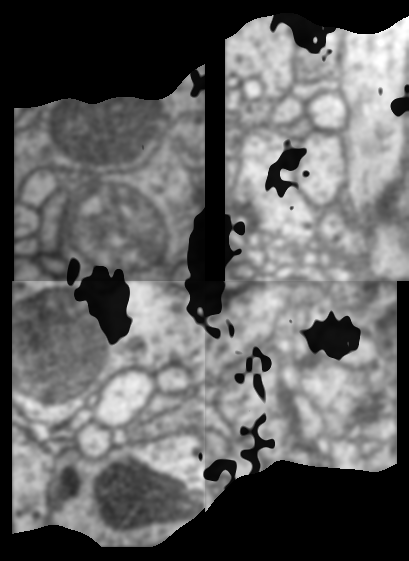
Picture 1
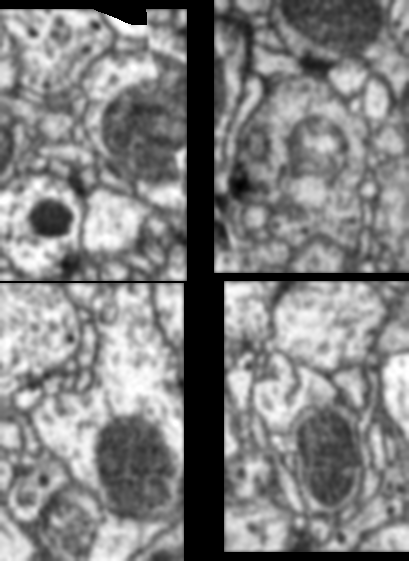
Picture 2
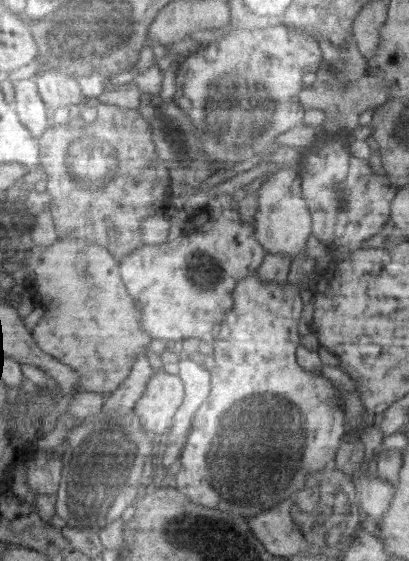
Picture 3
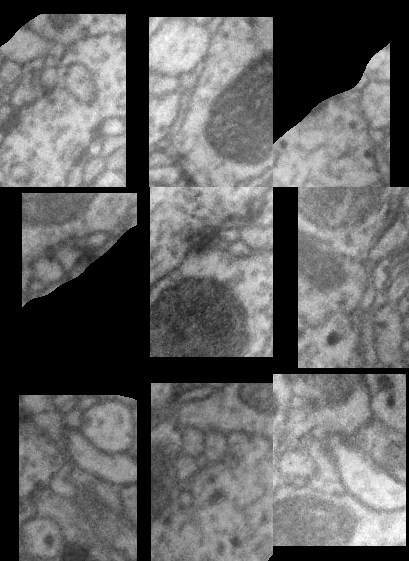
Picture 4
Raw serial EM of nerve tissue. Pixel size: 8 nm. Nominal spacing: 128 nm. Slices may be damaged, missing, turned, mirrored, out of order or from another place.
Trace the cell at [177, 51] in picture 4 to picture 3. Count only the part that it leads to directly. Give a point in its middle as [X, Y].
[281, 223]

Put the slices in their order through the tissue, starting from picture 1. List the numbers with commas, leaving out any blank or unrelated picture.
1, 2, 3, 4

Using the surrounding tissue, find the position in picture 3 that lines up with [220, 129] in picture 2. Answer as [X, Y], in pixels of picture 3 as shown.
[195, 151]

